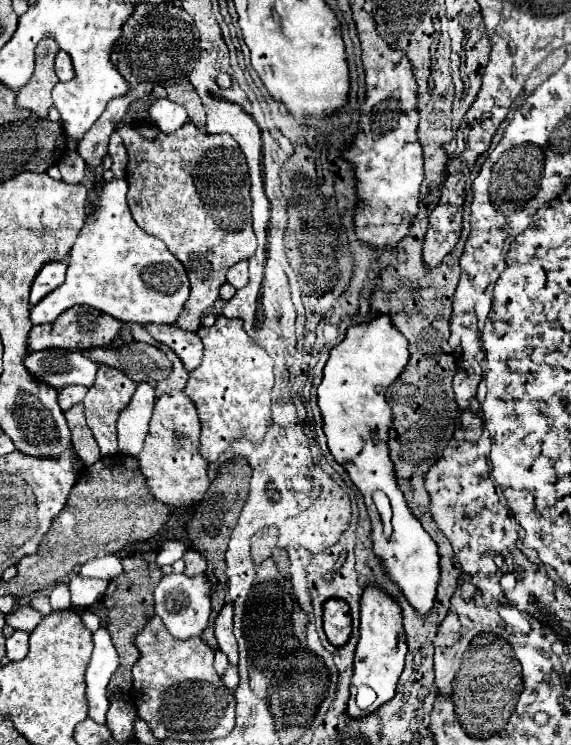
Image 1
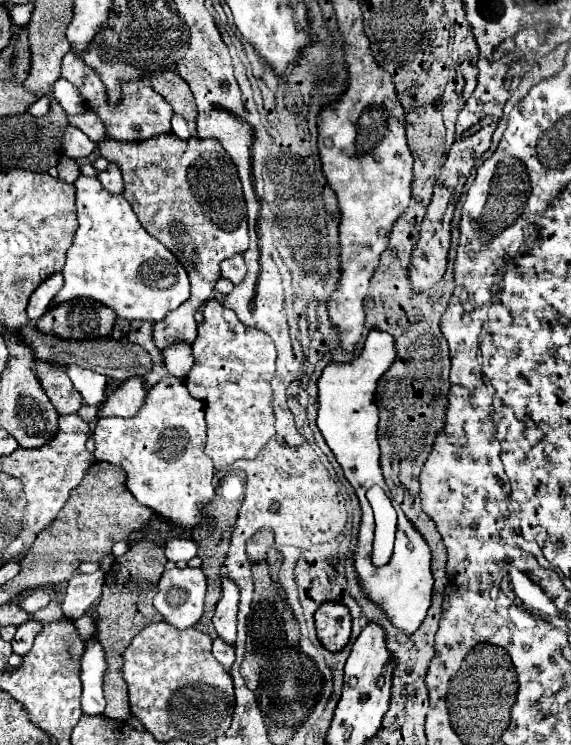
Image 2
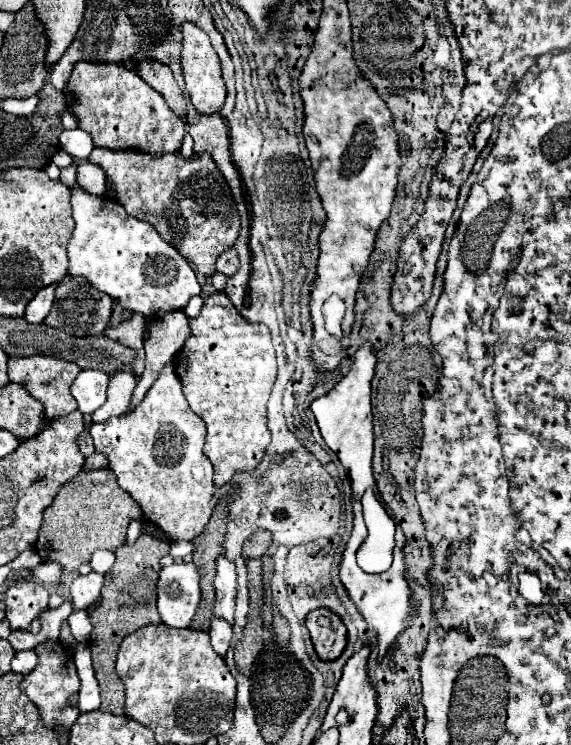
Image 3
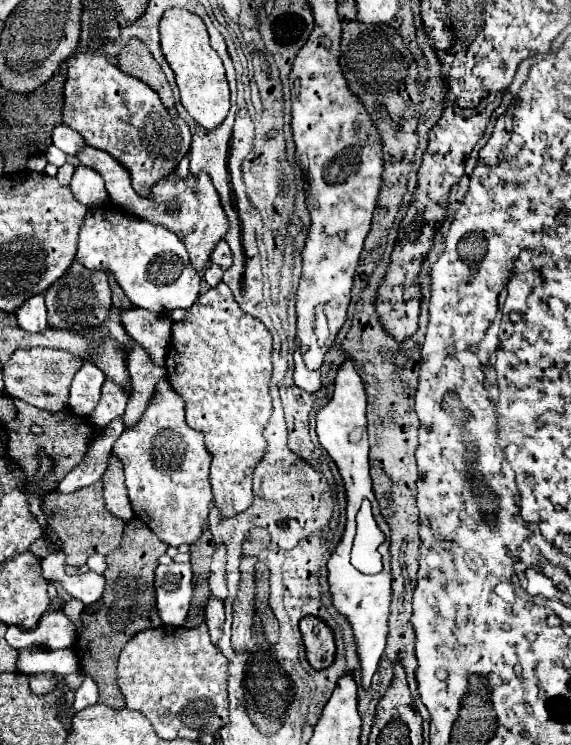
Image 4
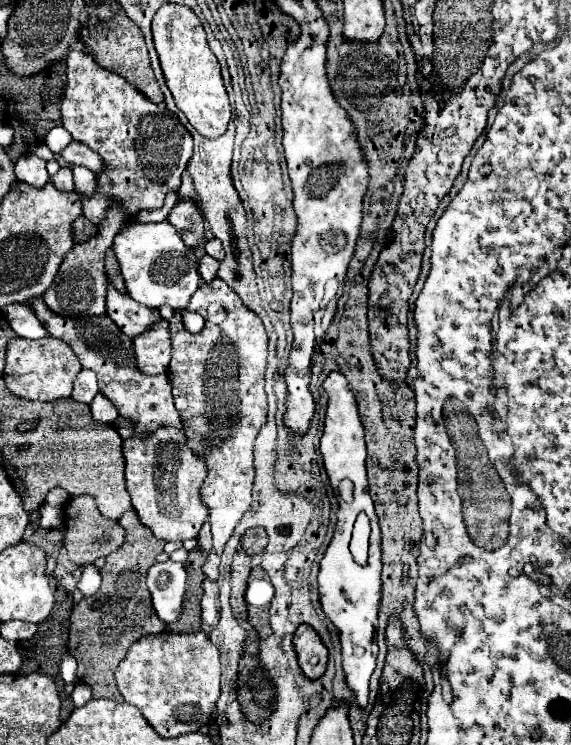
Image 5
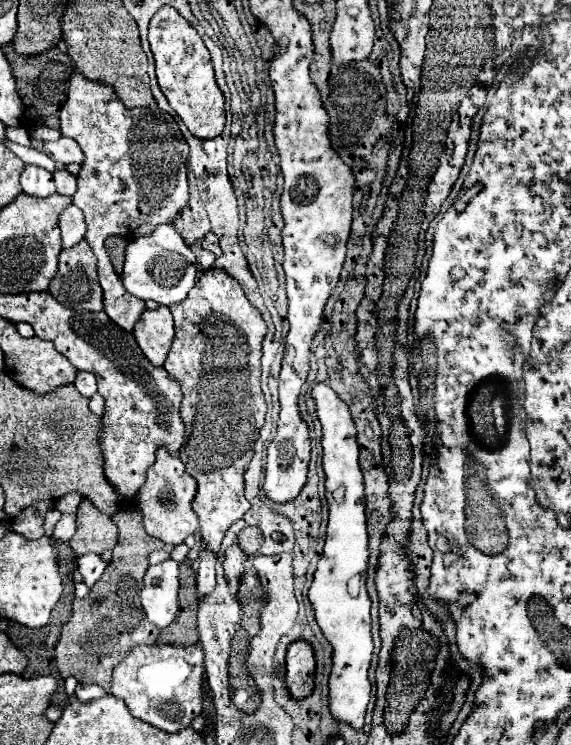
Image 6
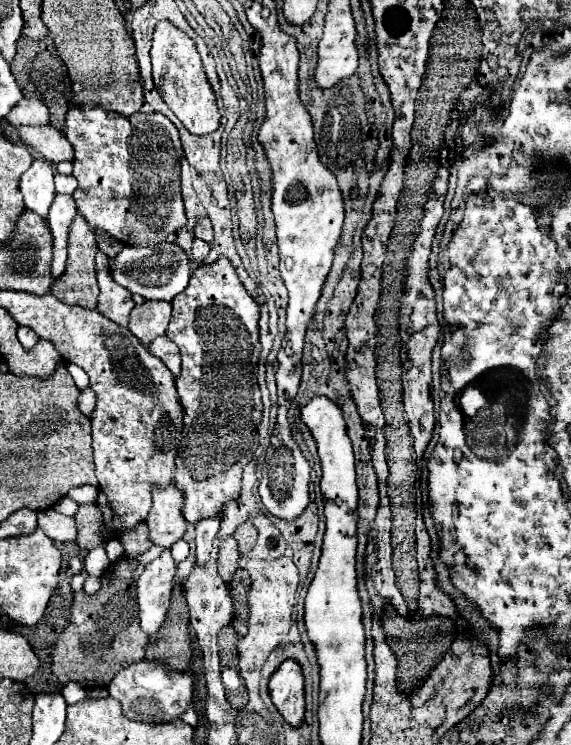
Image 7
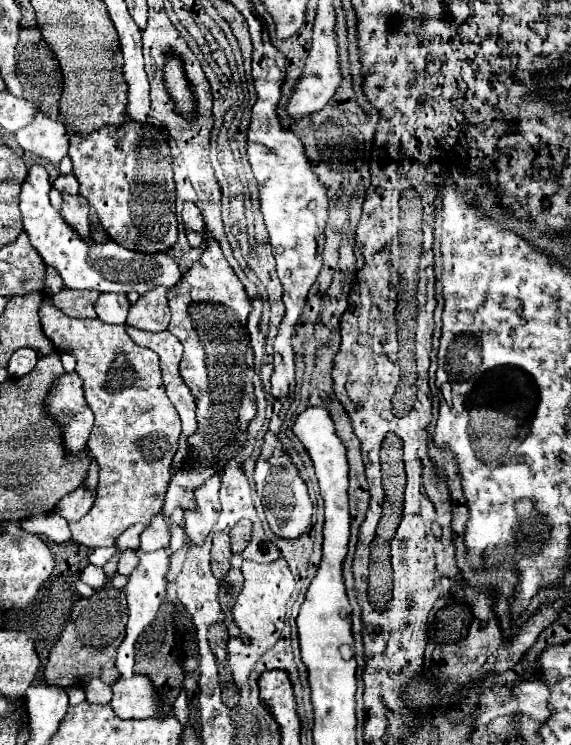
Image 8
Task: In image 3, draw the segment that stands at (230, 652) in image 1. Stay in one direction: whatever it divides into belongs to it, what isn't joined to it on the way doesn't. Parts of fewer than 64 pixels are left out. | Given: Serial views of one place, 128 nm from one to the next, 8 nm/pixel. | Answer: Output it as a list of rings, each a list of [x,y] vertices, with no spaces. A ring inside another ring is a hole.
[[[224,556],[216,560],[216,576],[214,576],[214,588],[216,588],[216,602],[214,602],[214,614],[224,616],[224,620],[234,622],[234,598],[236,598],[236,568],[232,562],[228,562]]]

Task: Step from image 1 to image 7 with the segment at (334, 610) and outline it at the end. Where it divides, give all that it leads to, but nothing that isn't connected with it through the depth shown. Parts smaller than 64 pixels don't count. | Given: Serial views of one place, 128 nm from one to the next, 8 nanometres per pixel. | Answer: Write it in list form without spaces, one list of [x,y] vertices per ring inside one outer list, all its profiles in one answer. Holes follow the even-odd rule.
[[[286,660],[280,668],[270,676],[268,682],[270,700],[282,718],[298,728],[304,722],[304,676],[300,664],[294,660]]]

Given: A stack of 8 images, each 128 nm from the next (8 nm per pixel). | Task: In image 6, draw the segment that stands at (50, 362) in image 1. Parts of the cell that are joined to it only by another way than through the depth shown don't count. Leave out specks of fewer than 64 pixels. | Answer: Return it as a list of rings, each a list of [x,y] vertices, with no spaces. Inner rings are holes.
[[[78,370],[76,372],[76,380],[74,380],[74,386],[78,388],[80,394],[84,396],[92,396],[96,392],[96,378],[90,374],[90,372],[84,372],[84,370]]]

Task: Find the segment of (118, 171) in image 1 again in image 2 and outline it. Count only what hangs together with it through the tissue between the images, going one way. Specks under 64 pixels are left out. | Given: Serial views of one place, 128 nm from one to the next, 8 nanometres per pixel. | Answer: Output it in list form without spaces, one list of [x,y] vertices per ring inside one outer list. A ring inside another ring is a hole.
[[[108,164],[108,168],[104,172],[98,174],[98,180],[102,182],[102,186],[112,192],[112,194],[122,194],[124,186],[122,186],[122,176],[118,172],[120,168],[116,168],[116,164]]]

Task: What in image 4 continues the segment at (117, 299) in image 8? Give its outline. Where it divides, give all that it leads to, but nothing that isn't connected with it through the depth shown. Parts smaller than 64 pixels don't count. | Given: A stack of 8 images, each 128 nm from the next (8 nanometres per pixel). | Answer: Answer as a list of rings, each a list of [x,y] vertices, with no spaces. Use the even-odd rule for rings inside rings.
[[[96,52],[72,54],[66,60],[62,120],[82,134],[88,146],[116,158],[130,172],[132,188],[140,196],[150,196],[152,186],[178,168],[192,142],[188,124],[166,110],[152,88],[130,78]],[[128,308],[120,312],[120,322],[126,334],[146,348],[146,352],[160,364],[164,364],[170,340],[170,318],[156,316],[142,308]]]

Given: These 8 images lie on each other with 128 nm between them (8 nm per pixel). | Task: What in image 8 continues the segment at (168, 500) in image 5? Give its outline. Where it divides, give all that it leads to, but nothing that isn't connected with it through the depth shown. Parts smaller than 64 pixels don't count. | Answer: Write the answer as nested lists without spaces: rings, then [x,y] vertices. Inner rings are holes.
[[[156,514],[150,522],[150,526],[140,534],[140,548],[144,552],[154,552],[160,548],[168,548],[170,536],[168,536],[168,524],[170,520],[162,514]]]

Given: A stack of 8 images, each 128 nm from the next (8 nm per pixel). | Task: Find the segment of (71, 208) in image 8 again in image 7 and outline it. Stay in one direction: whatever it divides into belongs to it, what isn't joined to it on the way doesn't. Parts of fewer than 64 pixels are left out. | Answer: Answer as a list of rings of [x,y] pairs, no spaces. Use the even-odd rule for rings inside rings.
[[[76,212],[76,218],[70,224],[70,232],[68,232],[68,260],[66,260],[66,272],[52,284],[50,292],[64,304],[70,306],[82,306],[82,308],[96,308],[96,298],[98,298],[98,282],[96,282],[96,266],[94,266],[94,258],[96,258],[98,246],[94,240],[94,232],[88,228],[86,218]]]

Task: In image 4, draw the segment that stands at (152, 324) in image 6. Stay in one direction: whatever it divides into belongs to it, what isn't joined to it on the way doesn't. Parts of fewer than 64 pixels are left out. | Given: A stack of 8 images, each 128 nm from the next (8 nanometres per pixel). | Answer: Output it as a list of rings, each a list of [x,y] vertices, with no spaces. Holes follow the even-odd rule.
[[[136,342],[132,344],[130,354],[128,354],[128,370],[132,374],[132,396],[130,396],[124,416],[122,416],[124,428],[138,424],[146,406],[150,404],[150,396],[154,392],[156,382],[166,374],[164,366],[156,364],[150,358],[150,354]]]

